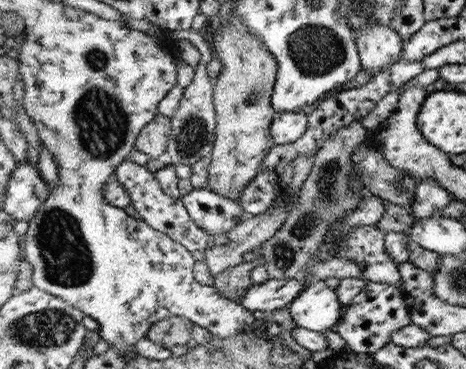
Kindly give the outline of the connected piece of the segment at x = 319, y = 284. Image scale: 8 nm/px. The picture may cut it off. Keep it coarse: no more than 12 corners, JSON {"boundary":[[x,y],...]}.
{"boundary":[[305,274],[306,288],[289,306],[312,332],[334,330],[343,305],[323,278]]}

